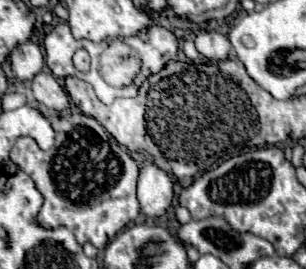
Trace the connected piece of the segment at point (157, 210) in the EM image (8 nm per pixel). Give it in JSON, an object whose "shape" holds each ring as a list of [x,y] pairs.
{"shape":[[[144,155],[138,175],[138,201],[146,217],[162,217],[174,199],[174,183],[170,175],[154,163],[152,155]]]}

